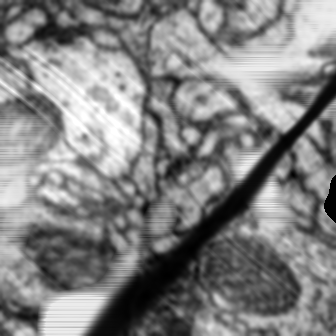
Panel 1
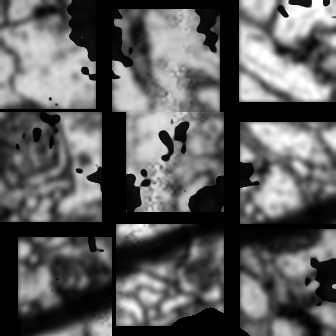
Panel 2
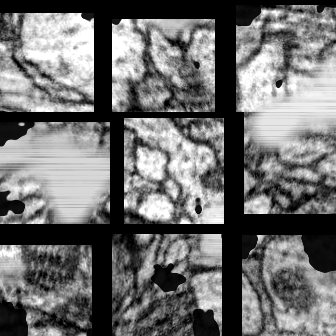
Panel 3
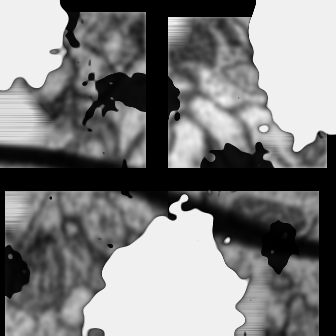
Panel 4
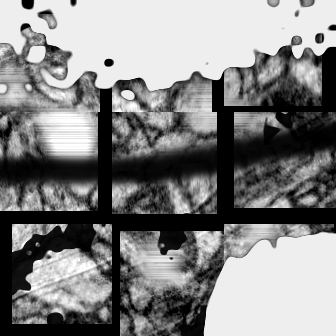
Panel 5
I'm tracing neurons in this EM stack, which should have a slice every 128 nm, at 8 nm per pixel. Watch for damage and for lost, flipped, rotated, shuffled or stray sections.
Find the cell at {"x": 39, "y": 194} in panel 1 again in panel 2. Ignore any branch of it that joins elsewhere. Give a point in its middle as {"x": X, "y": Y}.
{"x": 42, "y": 216}

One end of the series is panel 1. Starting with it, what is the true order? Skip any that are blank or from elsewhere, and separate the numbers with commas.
1, 2, 3, 4, 5

